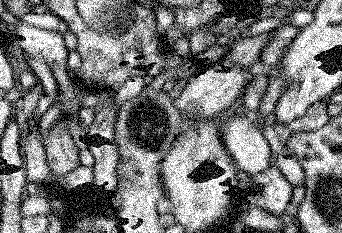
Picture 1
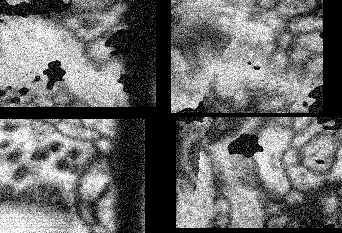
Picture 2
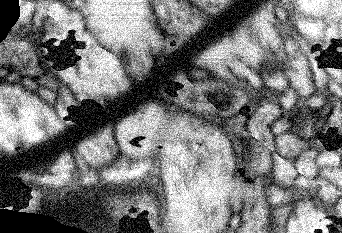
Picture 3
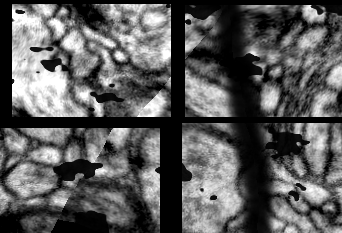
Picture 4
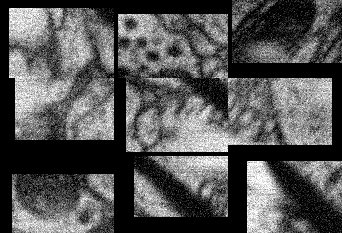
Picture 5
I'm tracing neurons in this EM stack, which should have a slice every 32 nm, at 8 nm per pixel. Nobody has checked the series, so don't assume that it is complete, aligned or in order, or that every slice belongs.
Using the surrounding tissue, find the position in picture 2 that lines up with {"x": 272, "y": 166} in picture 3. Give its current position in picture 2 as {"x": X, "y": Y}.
{"x": 257, "y": 180}

